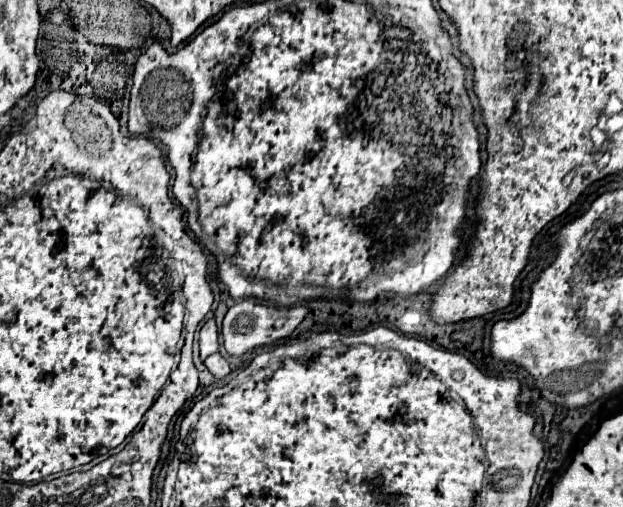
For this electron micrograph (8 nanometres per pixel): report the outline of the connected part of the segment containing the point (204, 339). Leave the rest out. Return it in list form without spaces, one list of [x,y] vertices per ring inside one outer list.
[[[208,319],[200,329],[200,359],[204,361],[208,355],[216,353],[220,347],[218,343],[218,329],[214,319]]]

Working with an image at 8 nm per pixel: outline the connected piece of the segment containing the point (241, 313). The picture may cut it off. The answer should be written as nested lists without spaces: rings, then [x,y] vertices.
[[[254,299],[240,301],[232,305],[222,321],[222,335],[224,335],[224,347],[230,355],[244,355],[246,351],[262,345],[275,344],[280,340],[290,337],[290,333],[298,327],[298,323],[306,317],[306,307],[290,307],[290,309],[278,309],[268,303],[258,303]]]

